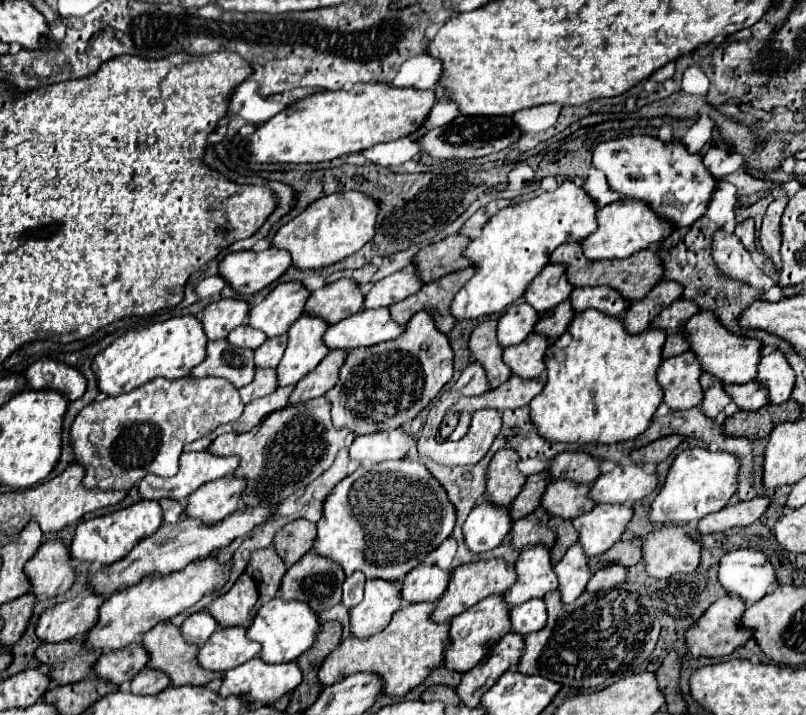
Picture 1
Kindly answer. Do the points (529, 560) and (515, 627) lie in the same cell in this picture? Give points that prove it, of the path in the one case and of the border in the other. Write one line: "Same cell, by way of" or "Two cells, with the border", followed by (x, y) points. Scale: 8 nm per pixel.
Two cells, with the border (509, 608), (521, 605), (522, 603), (525, 603), (526, 601), (529, 601), (533, 598), (543, 598)

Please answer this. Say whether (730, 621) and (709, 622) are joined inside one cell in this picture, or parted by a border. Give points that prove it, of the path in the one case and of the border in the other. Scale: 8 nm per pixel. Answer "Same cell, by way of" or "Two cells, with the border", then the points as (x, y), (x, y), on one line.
Same cell, by way of (720, 619)

